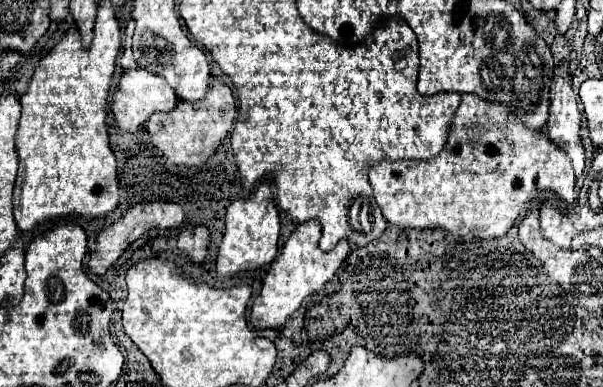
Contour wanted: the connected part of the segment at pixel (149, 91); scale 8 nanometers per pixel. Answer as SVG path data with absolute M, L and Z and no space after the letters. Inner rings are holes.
M132 68L132 70L124 70L122 72L122 78L120 78L120 84L116 88L116 94L112 98L112 114L114 114L114 120L116 120L116 126L120 126L124 132L130 132L130 134L140 134L140 126L144 126L144 122L150 118L150 114L154 112L166 112L166 110L172 110L178 102L178 96L176 92L170 88L170 84L150 72L150 70L144 70L144 68Z

